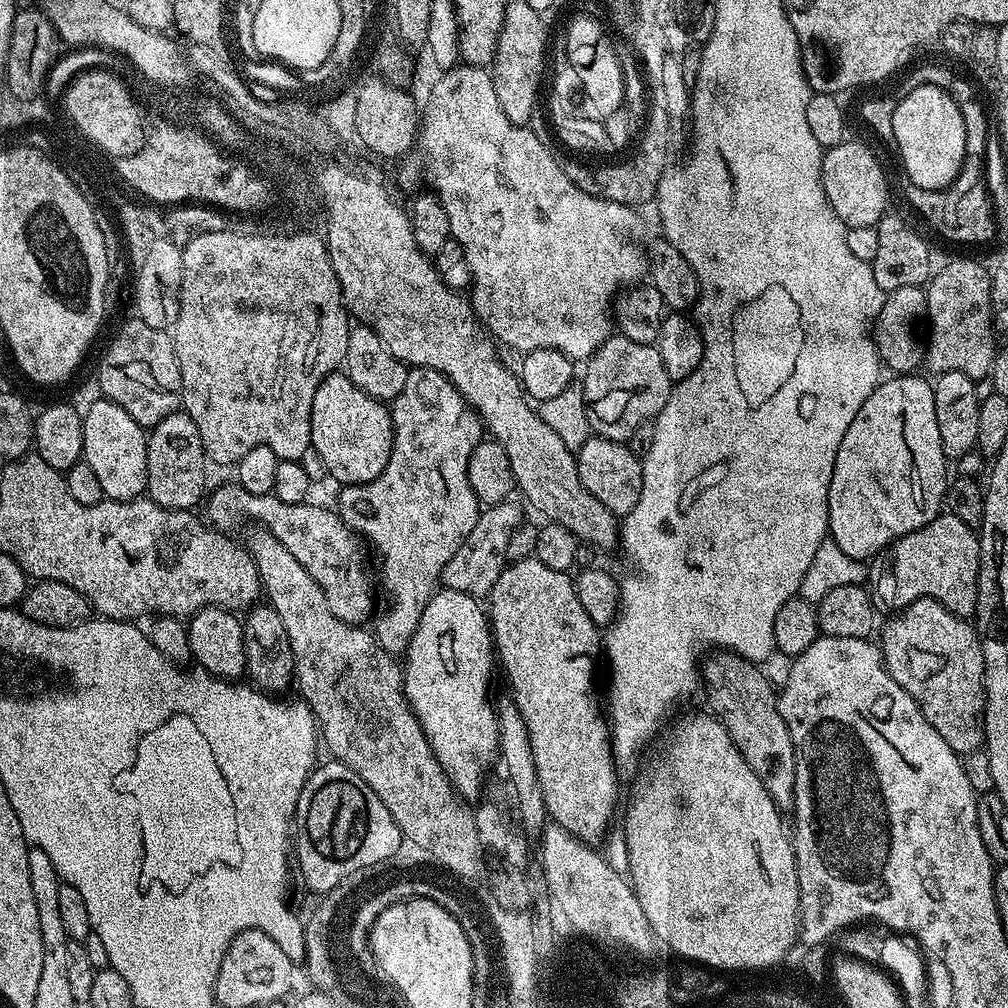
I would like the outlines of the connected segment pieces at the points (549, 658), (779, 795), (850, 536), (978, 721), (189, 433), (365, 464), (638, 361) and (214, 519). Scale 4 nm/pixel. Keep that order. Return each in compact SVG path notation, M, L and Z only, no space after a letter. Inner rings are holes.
M535 558L531 560L511 561L502 574L498 574L498 582L494 582L490 593L492 600L492 612L490 608L490 627L494 641L494 652L498 657L498 664L504 667L508 675L508 684L512 687L510 697L517 704L521 711L522 719L529 731L530 748L533 751L534 765L537 770L538 783L542 788L542 797L545 798L545 810L550 817L551 823L557 824L562 830L566 830L574 838L589 846L596 846L609 835L608 823L616 812L616 795L620 792L620 784L616 781L618 765L615 756L612 755L612 734L610 725L606 719L605 709L602 707L602 700L596 697L596 659L602 656L602 632L601 629L586 614L582 602L578 602L578 594L573 577L566 572L550 570L550 566L542 566Z
M720 650L703 661L702 684L705 689L708 687L711 715L728 731L734 746L738 746L742 758L746 758L750 770L758 774L777 808L788 810L794 802L794 742L780 713L777 689L772 689L771 682L756 668L759 667L753 661L744 660L734 652Z
M892 374L881 379L874 394L870 394L870 398L862 402L862 410L854 414L854 422L850 422L850 430L846 430L846 435L842 437L842 446L838 446L838 458L834 458L834 474L830 478L830 490L828 491L828 536L850 558L861 562L871 561L895 540L901 540L906 534L934 522L934 518L941 515L946 504L950 483L948 468L950 472L950 461L942 450L942 434L938 434L938 414L934 414L932 384L924 381L920 374Z
M923 596L910 606L899 609L898 614L884 628L884 637L878 640L878 647L884 654L884 667L914 698L922 710L926 722L946 738L946 746L958 754L978 752L984 748L984 659L980 636L965 617L955 616L937 600Z
M177 410L175 412L171 412L169 416L166 418L162 418L162 422L158 422L155 428L151 429L147 433L148 438L148 486L146 489L147 499L154 501L158 506L162 506L163 508L183 508L185 510L195 509L197 506L196 503L203 501L206 496L206 488L204 492L204 464L206 465L206 453L204 450L204 443L202 442L202 438L198 434L198 426L194 426L194 418L190 418L187 412L183 410Z
M337 370L318 386L312 407L312 447L321 455L327 475L341 485L365 484L390 462L392 413L387 403L358 390L343 371Z
M613 334L592 355L591 360L583 365L584 401L586 402L586 418L590 422L593 433L607 440L627 442L638 426L648 421L655 421L656 416L666 406L666 398L672 393L672 379L666 374L666 366L662 366L662 358L658 350L650 344L634 342L630 338Z
M229 482L213 492L211 489L206 500L206 520L211 527L218 528L225 534L231 533L231 528L243 516L249 516L252 522L268 528L274 538L278 538L278 542L282 542L282 546L286 546L286 550L290 550L290 554L294 554L294 558L306 566L310 578L318 582L326 594L326 602L334 618L342 618L342 622L347 624L367 625L373 619L374 611L372 612L372 584L368 581L368 572L364 569L364 552L360 549L361 537L344 525L339 511L332 509L331 512L320 504L312 503L291 504L282 502L271 494L250 494L239 484Z

